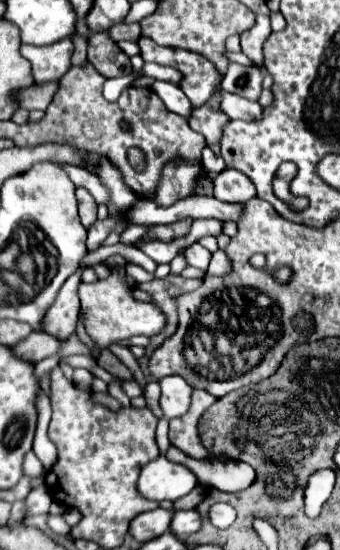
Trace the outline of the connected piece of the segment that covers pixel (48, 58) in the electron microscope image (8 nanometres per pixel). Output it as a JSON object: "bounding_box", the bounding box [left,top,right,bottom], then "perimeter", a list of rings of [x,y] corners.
{"bounding_box":[20,38,72,84],"perimeter":[[[64,38],[52,46],[30,46],[22,44],[20,52],[22,56],[32,64],[32,76],[36,84],[48,82],[48,80],[60,80],[68,68],[70,68],[70,56],[72,56],[72,40]]]}

